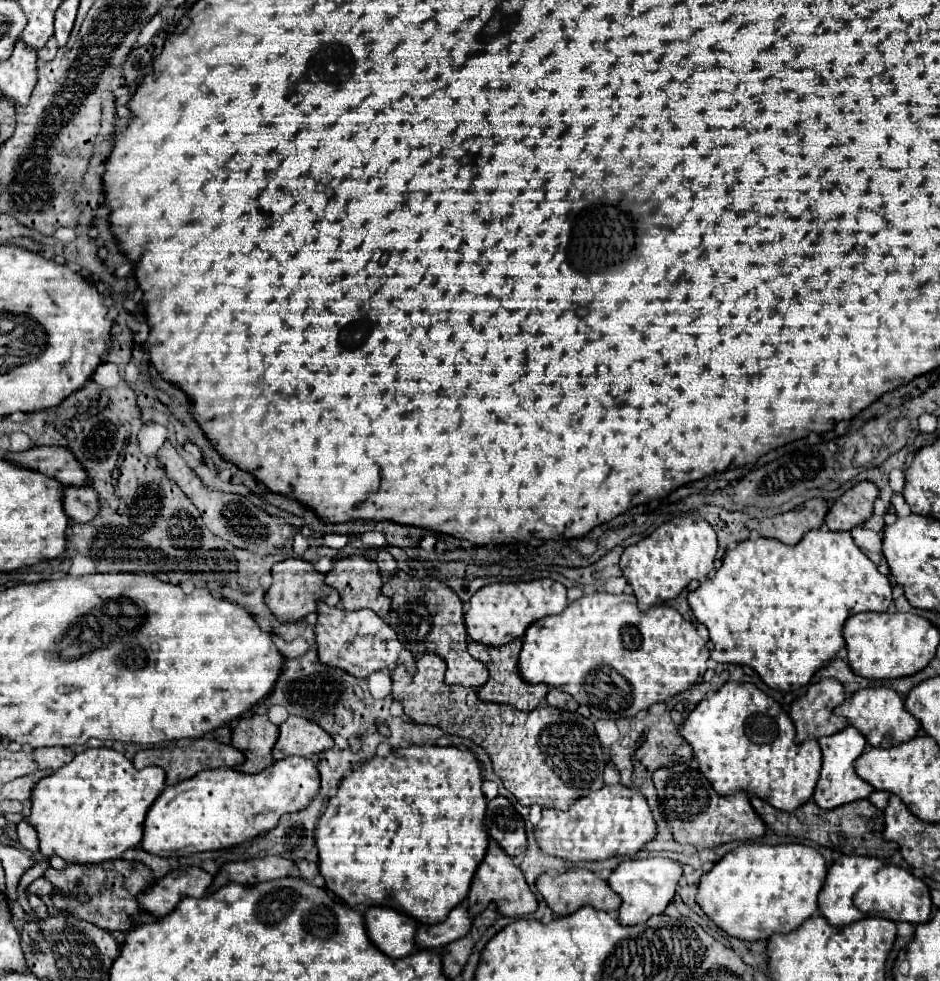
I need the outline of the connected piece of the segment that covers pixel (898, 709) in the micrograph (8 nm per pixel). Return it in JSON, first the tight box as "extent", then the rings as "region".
{"extent":[834,686,920,748],"region":[[[872,686],[872,688],[854,692],[850,698],[846,698],[840,706],[834,708],[834,714],[846,716],[848,722],[854,728],[858,728],[866,736],[868,744],[874,748],[890,748],[894,744],[908,742],[920,730],[920,722],[904,708],[902,696],[896,694],[896,690],[886,686]]]}

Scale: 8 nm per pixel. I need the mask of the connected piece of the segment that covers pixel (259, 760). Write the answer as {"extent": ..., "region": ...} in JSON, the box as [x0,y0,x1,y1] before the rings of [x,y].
{"extent":[232,714,278,774],"region":[[[254,714],[240,718],[232,730],[232,744],[242,750],[246,762],[236,766],[240,772],[256,774],[274,764],[272,748],[278,740],[278,726],[268,720],[266,714]]]}

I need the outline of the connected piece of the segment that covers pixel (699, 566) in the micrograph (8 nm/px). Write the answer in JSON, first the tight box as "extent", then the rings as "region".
{"extent":[620,516,718,612],"region":[[[676,516],[658,526],[648,538],[628,546],[622,552],[620,568],[634,588],[638,608],[644,612],[666,600],[674,600],[692,580],[702,580],[714,568],[718,540],[712,526],[700,516]]]}

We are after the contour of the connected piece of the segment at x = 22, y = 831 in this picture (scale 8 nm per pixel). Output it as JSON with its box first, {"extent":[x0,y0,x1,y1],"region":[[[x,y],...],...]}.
{"extent":[18,820,38,852],"region":[[[22,820],[18,824],[18,842],[22,848],[30,850],[30,852],[38,852],[38,836],[34,826],[28,820]]]}

